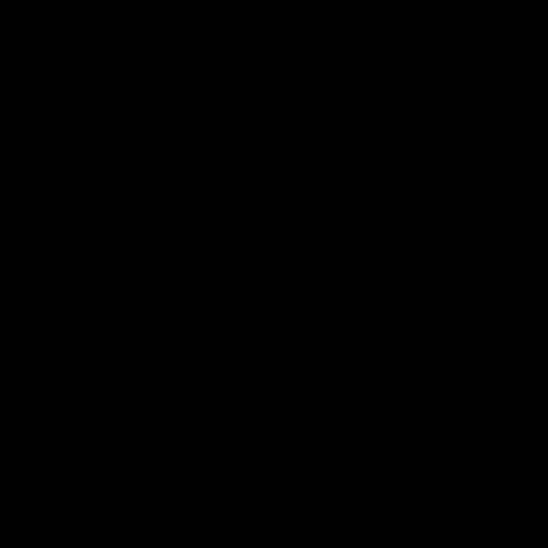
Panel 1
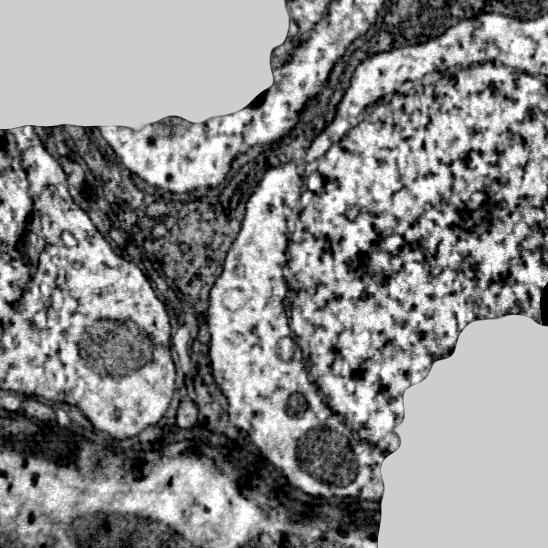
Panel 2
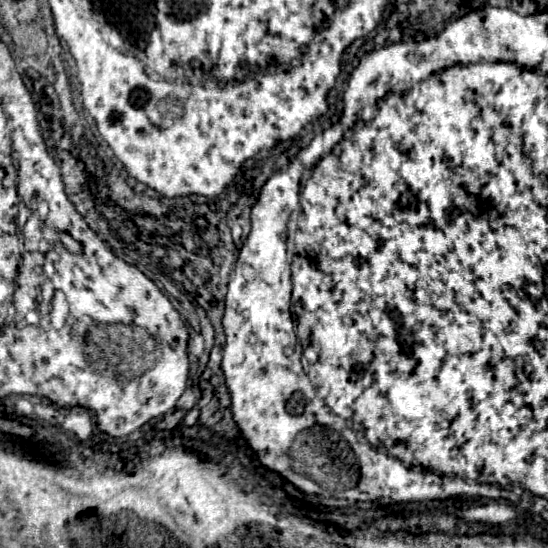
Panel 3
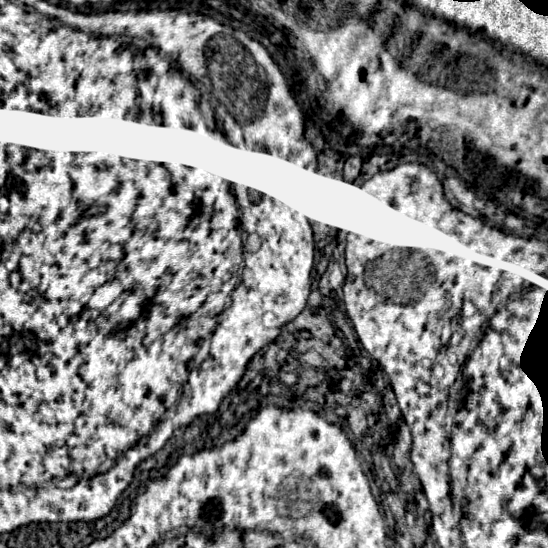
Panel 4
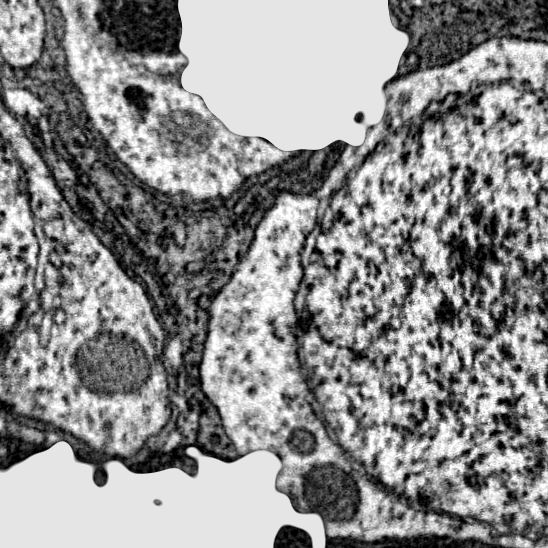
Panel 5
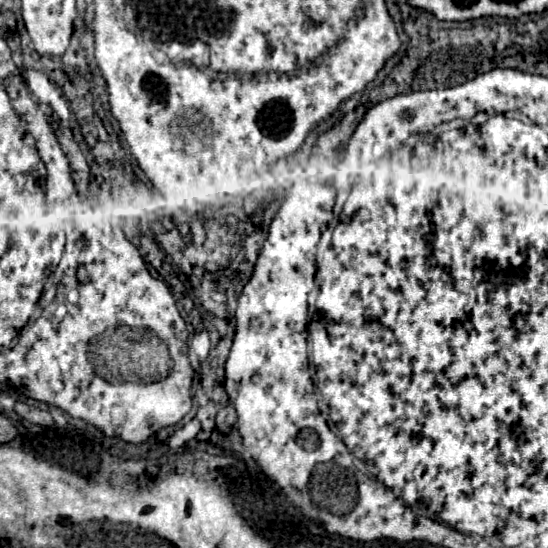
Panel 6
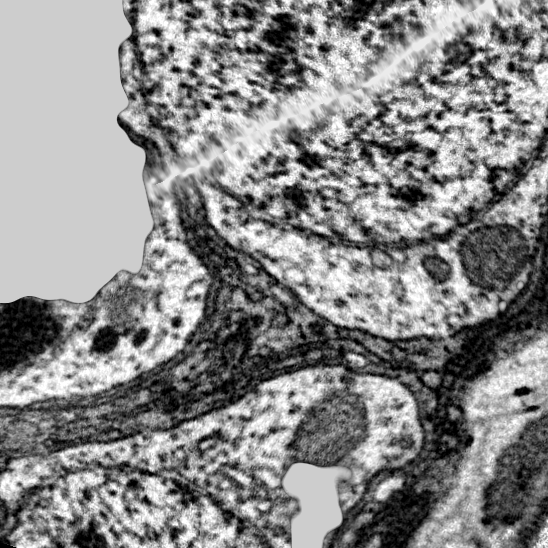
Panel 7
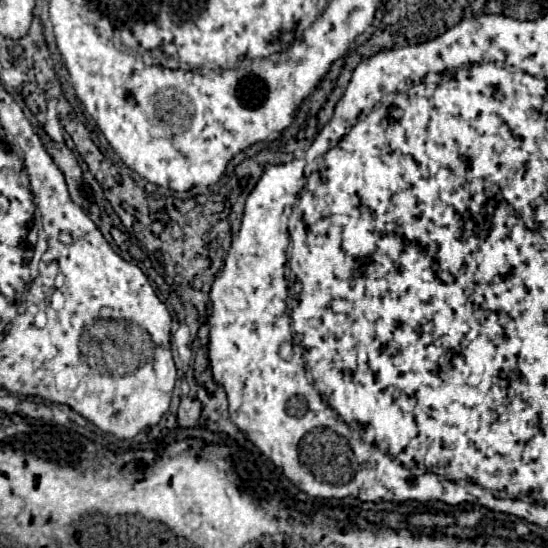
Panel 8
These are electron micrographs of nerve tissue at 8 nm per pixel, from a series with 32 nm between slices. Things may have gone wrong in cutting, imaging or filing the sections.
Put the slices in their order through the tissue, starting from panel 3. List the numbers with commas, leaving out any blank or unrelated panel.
3, 7, 4, 2, 8, 5, 6

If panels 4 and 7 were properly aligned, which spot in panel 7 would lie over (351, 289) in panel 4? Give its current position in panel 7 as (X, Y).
(338, 375)

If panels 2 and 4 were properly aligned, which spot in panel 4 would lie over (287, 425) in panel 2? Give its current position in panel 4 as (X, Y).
(270, 134)

